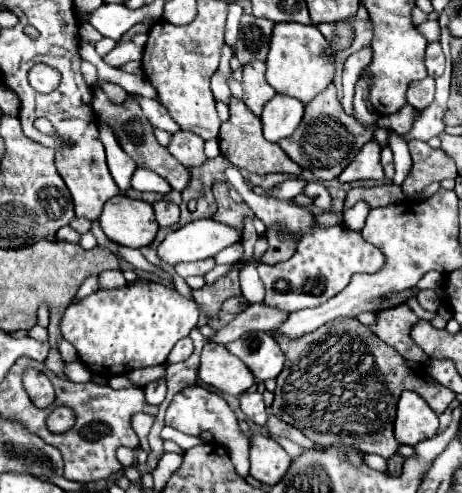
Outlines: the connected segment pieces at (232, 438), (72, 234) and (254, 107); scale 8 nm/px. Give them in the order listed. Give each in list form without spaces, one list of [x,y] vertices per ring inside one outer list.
[[[191,386],[191,388],[185,388],[183,392],[179,392],[171,406],[167,408],[167,416],[165,416],[165,424],[167,426],[173,426],[175,430],[181,430],[183,434],[189,434],[189,436],[197,436],[201,430],[209,430],[213,432],[215,440],[219,440],[219,444],[227,450],[233,466],[237,468],[237,472],[241,476],[247,476],[249,474],[249,446],[251,446],[251,436],[241,432],[239,428],[239,422],[233,414],[233,410],[227,406],[227,402],[219,396],[219,394],[213,394],[201,386]]]
[[[63,226],[59,232],[57,232],[57,240],[63,240],[63,242],[79,242],[81,240],[81,234],[77,230],[73,230],[71,226]]]
[[[255,60],[243,68],[243,102],[255,116],[261,116],[265,102],[275,96],[275,90],[265,80],[265,62]]]

